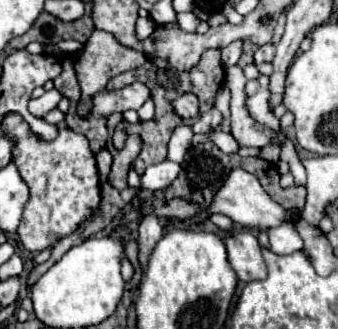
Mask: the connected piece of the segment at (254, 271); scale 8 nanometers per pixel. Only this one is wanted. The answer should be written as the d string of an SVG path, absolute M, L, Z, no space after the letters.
M250 231L230 235L226 239L226 249L228 249L228 261L240 281L248 283L256 279L266 279L266 263L262 259L258 239Z

